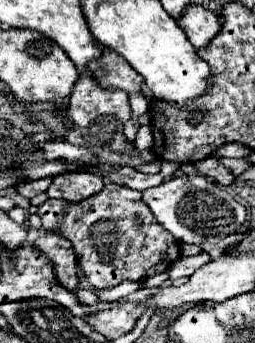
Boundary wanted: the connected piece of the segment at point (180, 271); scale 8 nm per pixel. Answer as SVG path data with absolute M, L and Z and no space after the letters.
M201 252L197 256L179 256L171 268L169 268L169 280L177 280L183 276L191 276L197 268L201 268L209 260L207 252Z

